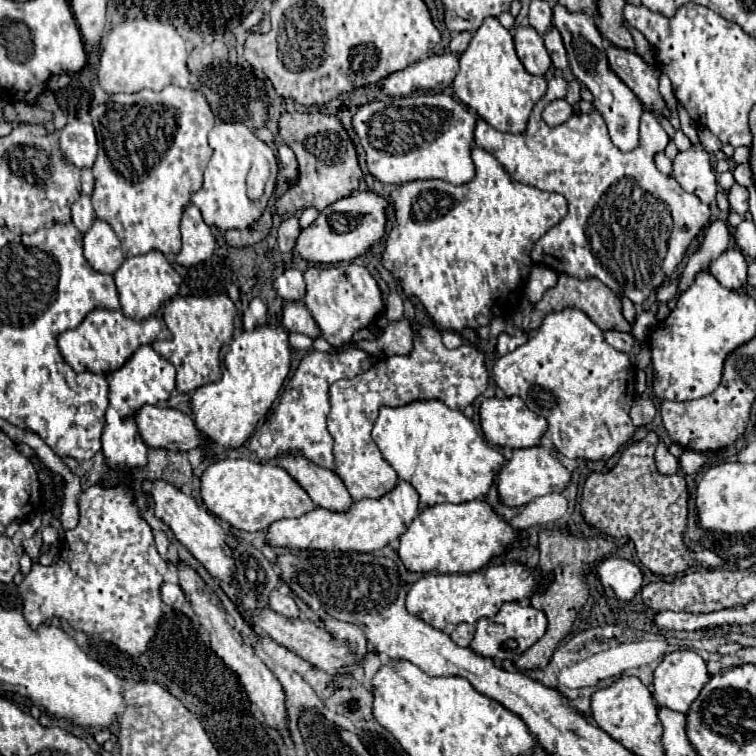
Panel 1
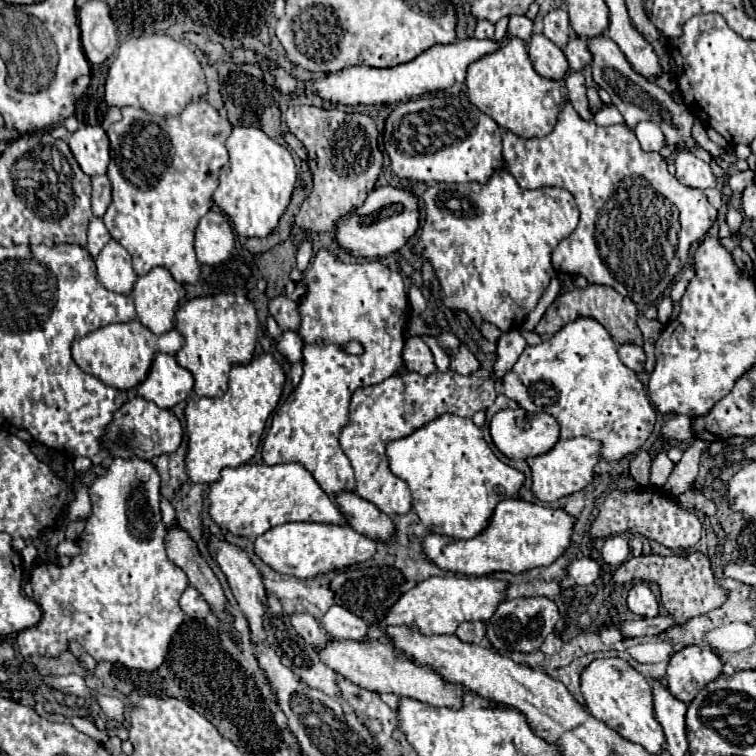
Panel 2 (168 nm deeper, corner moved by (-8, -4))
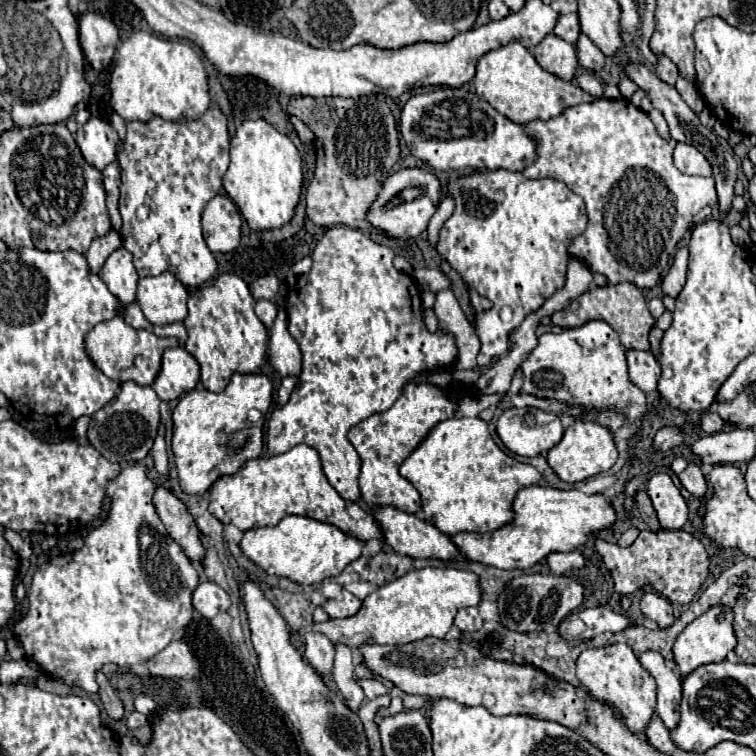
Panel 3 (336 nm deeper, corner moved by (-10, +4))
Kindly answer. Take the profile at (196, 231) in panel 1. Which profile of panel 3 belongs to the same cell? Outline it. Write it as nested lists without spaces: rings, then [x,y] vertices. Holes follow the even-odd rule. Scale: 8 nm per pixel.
[[[216,195],[202,211],[202,231],[212,253],[230,253],[240,243],[242,219],[228,195]]]

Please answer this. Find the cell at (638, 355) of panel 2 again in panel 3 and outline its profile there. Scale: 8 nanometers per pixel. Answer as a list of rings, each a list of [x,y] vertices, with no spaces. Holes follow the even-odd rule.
[[[628,351],[628,371],[634,385],[638,385],[646,395],[656,391],[660,379],[660,363],[650,351]]]

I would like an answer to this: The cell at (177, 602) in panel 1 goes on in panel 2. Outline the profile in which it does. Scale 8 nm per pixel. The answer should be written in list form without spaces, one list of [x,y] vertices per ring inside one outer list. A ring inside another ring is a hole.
[[[188,585],[186,591],[182,593],[182,597],[180,597],[180,609],[188,617],[194,617],[194,619],[204,619],[210,613],[210,605],[202,599],[202,595],[192,585]]]

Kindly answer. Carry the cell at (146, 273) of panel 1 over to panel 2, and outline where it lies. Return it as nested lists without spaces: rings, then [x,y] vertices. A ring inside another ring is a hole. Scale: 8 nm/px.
[[[154,267],[150,273],[138,277],[132,289],[138,321],[154,335],[170,331],[176,323],[176,307],[184,295],[184,285],[178,283],[166,267]]]

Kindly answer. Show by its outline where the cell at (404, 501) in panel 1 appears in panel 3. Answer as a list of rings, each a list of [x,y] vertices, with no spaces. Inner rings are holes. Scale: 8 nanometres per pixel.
[[[288,515],[274,527],[250,529],[240,541],[242,553],[262,567],[268,575],[286,577],[298,585],[318,585],[324,579],[336,577],[344,567],[356,561],[362,553],[364,543],[342,533],[338,527],[300,515]]]

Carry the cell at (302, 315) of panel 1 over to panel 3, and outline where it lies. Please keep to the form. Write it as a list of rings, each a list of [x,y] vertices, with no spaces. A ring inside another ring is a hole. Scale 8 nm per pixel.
[[[266,275],[266,277],[258,277],[252,281],[250,285],[250,291],[254,295],[254,299],[268,299],[268,301],[274,301],[276,299],[276,293],[278,293],[278,279],[274,275]]]

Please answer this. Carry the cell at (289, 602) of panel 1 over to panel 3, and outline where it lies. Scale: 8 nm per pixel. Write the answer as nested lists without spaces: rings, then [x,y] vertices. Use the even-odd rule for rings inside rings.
[[[308,631],[304,639],[306,639],[304,659],[308,661],[308,665],[316,669],[320,677],[328,677],[334,665],[334,645],[322,633],[316,631]]]

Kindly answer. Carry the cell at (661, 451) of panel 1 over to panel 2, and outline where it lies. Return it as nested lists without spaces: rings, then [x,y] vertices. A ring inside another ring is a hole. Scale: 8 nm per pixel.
[[[694,439],[694,443],[684,451],[682,459],[674,465],[664,489],[678,497],[680,493],[684,493],[686,489],[690,489],[690,485],[694,483],[696,475],[698,475],[698,461],[700,461],[700,455],[702,451],[706,449],[706,441],[700,441],[700,439]]]

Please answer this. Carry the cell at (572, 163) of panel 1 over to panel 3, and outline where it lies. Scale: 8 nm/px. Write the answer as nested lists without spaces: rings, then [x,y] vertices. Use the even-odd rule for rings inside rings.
[[[594,99],[592,103],[580,103],[564,109],[558,117],[548,121],[536,119],[526,127],[538,143],[538,159],[534,165],[522,171],[528,179],[552,177],[568,185],[570,191],[580,195],[588,209],[588,229],[574,239],[570,255],[584,261],[592,271],[602,273],[608,283],[634,283],[640,289],[654,287],[666,271],[672,253],[680,239],[692,225],[706,221],[716,207],[716,189],[712,177],[684,175],[674,167],[672,147],[662,139],[650,121],[650,117],[634,107],[628,99]]]

